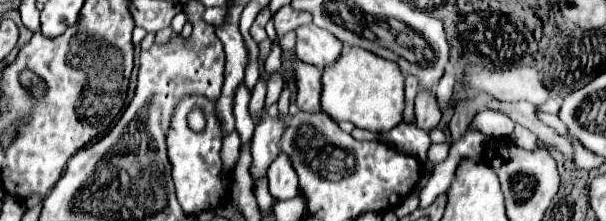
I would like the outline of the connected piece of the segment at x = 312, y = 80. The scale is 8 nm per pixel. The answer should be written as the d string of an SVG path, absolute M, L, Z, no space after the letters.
M292 59L292 71L296 77L296 105L304 111L322 111L320 107L320 67L312 67L300 59Z

